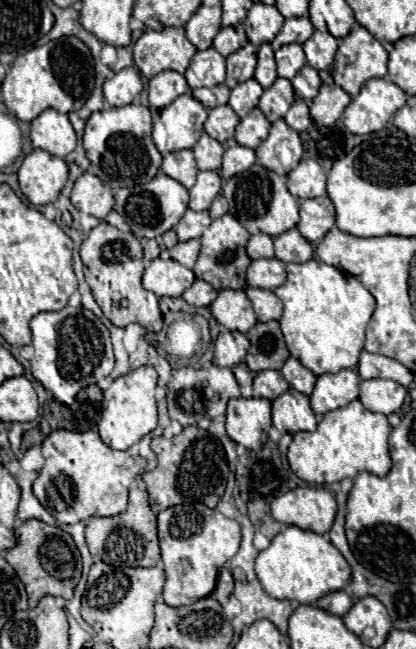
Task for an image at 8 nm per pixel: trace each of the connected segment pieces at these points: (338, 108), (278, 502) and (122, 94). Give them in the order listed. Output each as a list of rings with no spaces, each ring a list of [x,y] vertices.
[[[322,83],[320,93],[310,101],[310,115],[316,125],[330,127],[340,119],[348,103],[350,95],[344,89],[340,89],[338,85]]]
[[[298,487],[272,501],[276,521],[304,531],[328,533],[336,517],[336,499],[322,487]]]
[[[134,67],[118,71],[112,79],[104,83],[104,99],[112,107],[130,105],[134,97],[140,95],[140,91],[142,91],[142,79]]]

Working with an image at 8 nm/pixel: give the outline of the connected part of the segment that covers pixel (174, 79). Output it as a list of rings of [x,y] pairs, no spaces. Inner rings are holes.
[[[162,71],[156,77],[152,77],[148,83],[148,101],[150,107],[156,109],[166,107],[168,103],[172,103],[176,97],[184,93],[190,93],[190,87],[186,79],[176,71]]]

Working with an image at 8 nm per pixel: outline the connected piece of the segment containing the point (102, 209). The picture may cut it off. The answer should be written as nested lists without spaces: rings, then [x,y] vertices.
[[[84,173],[74,183],[72,203],[78,211],[102,221],[114,207],[114,193],[112,187],[108,187],[108,183],[100,181],[92,173]]]

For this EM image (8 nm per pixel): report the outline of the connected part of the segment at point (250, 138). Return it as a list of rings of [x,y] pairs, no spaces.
[[[254,107],[242,121],[240,125],[236,127],[236,141],[244,147],[252,147],[256,149],[266,137],[268,137],[268,129],[270,129],[270,123],[268,119],[264,117],[264,113]]]

